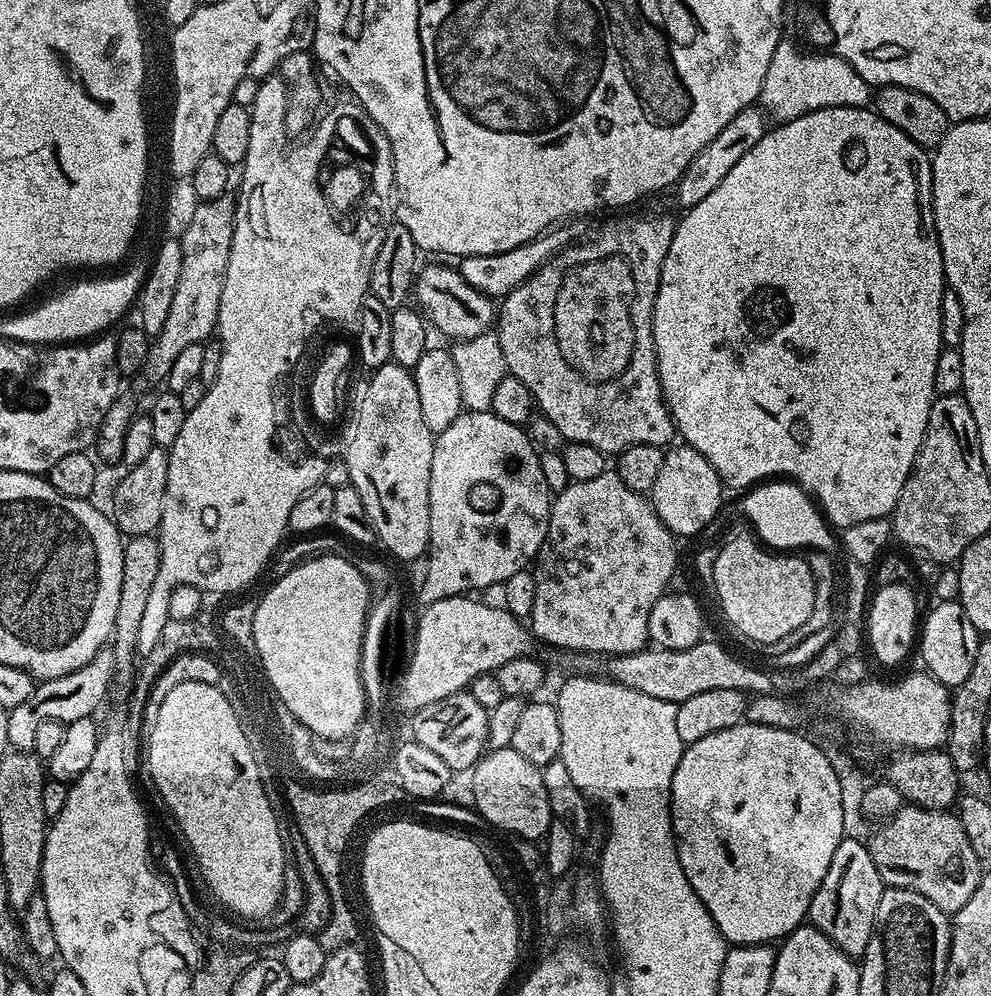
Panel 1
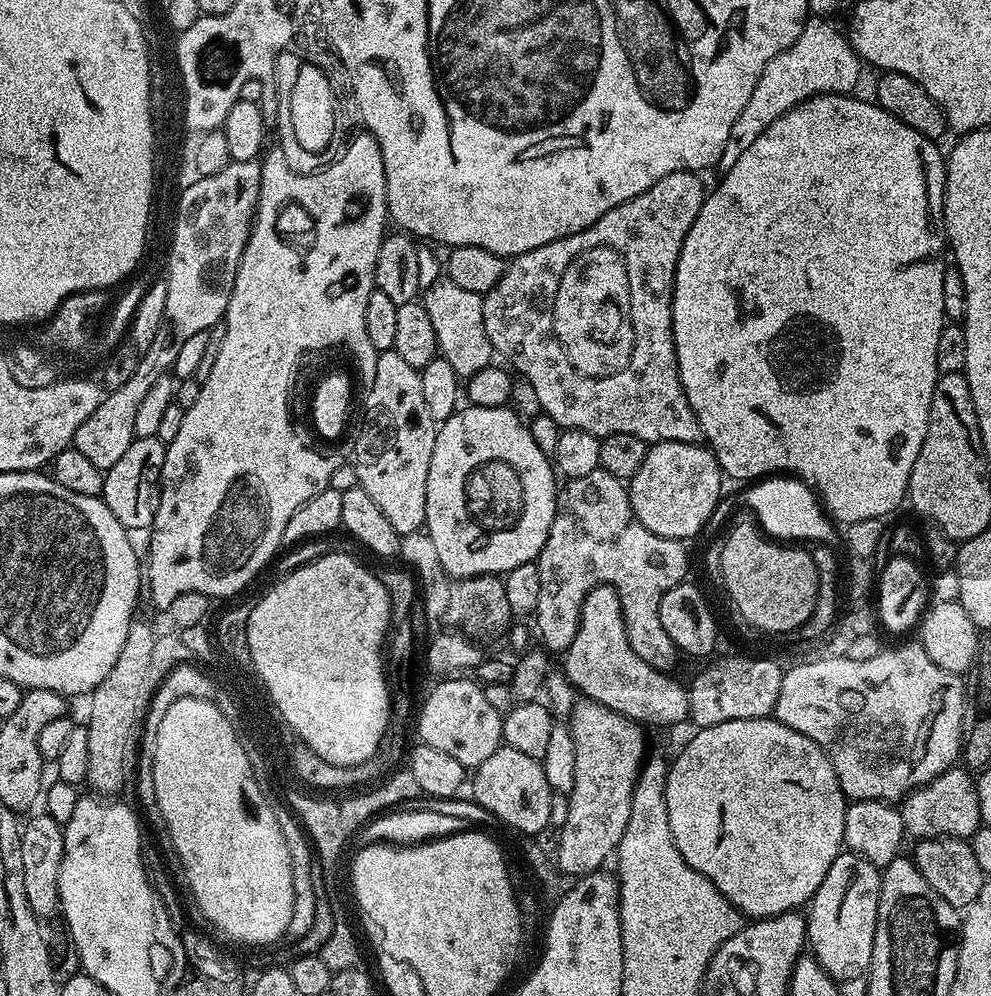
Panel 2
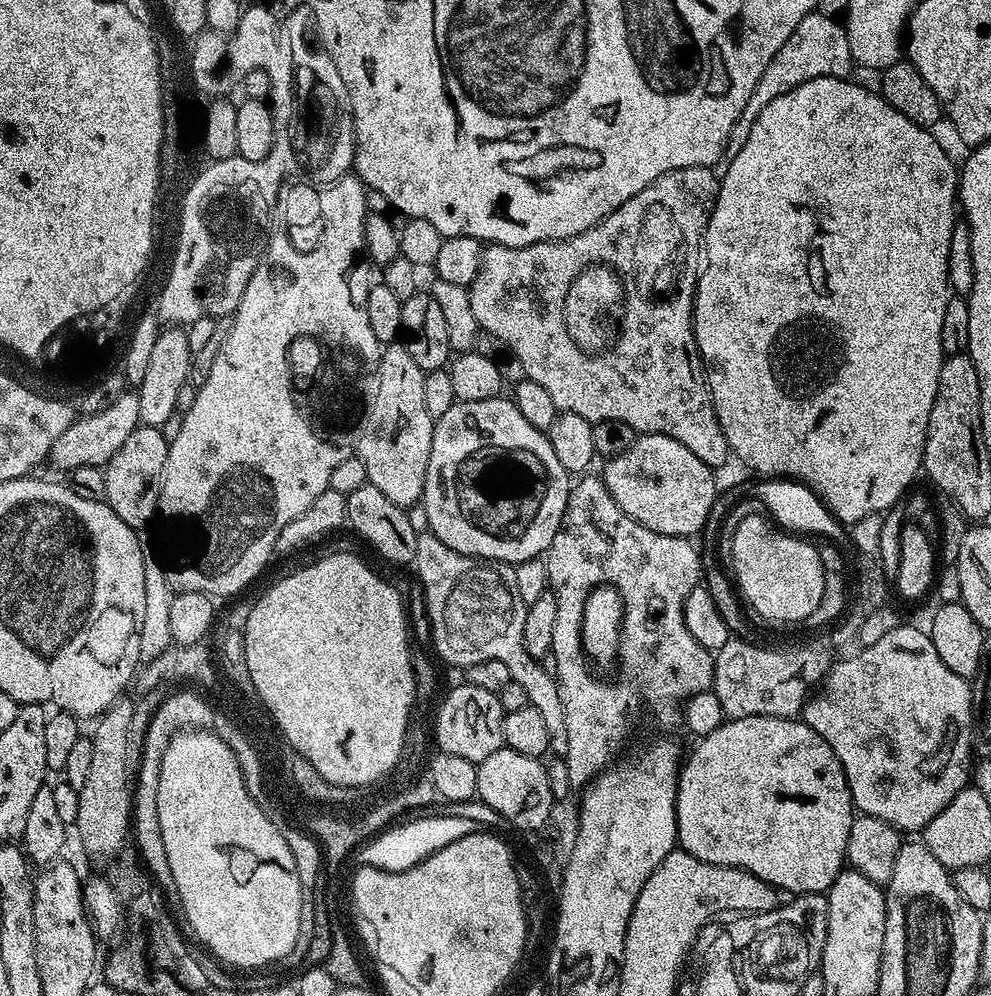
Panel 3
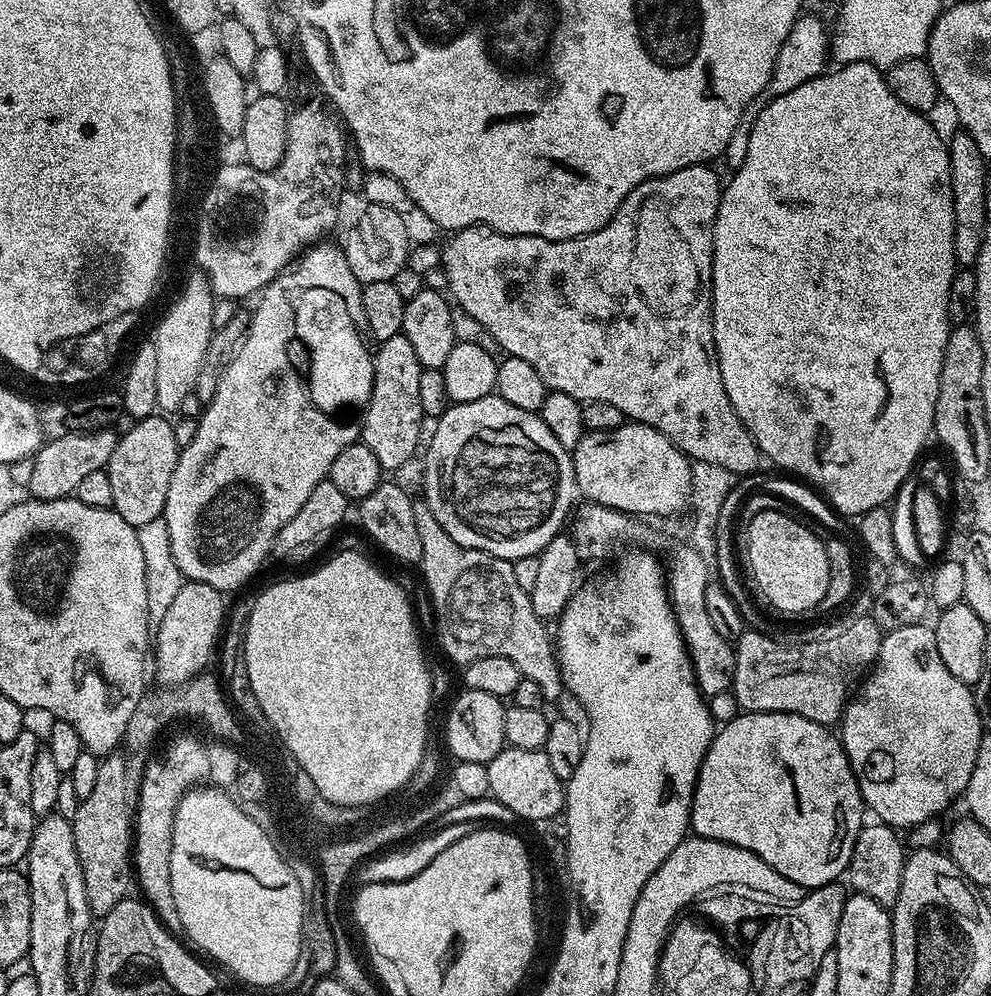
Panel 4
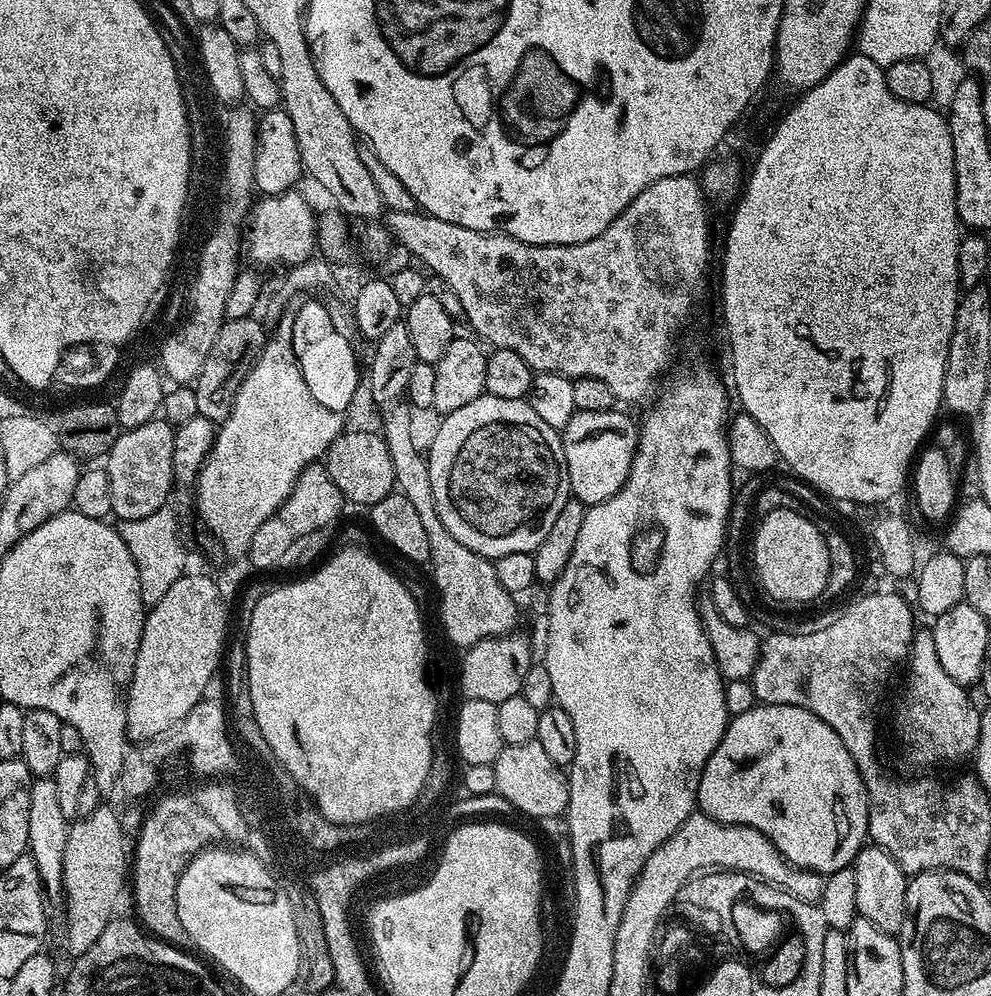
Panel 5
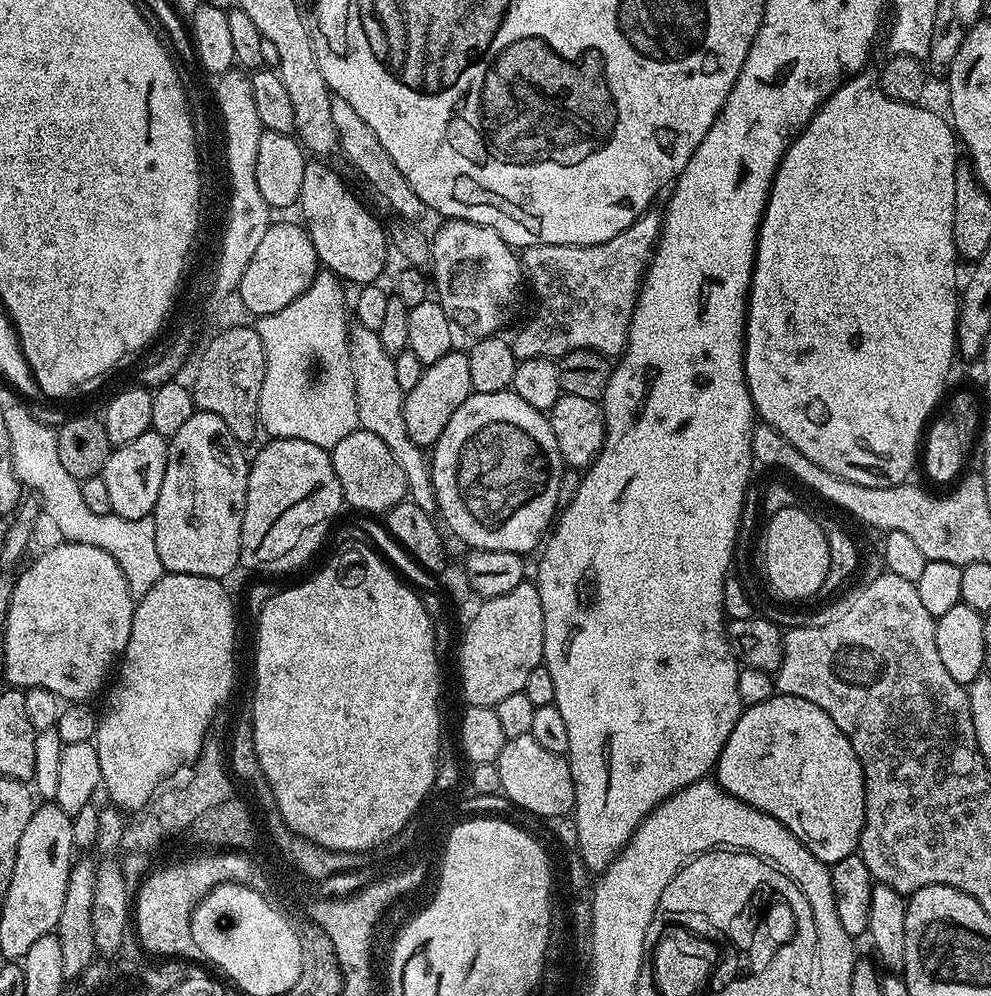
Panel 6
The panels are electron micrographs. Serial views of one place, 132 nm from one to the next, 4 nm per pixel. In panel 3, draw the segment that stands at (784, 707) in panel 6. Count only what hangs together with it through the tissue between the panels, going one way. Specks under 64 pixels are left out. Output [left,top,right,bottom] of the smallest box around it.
[676,716,854,893]

